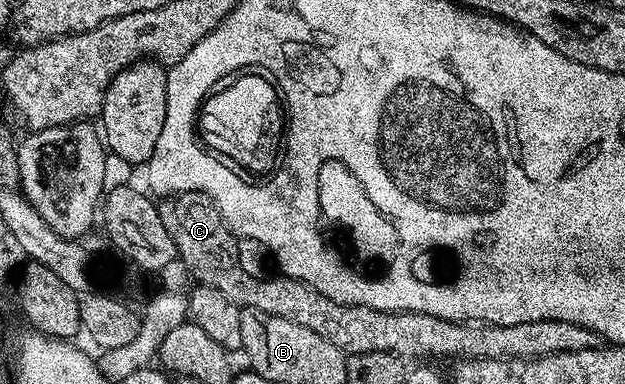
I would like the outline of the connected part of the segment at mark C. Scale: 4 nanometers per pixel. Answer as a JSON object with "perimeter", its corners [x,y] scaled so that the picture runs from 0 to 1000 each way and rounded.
{"perimeter":[[[291,500],[290,505],[270,505],[254,518],[253,534],[256,539],[256,560],[259,563],[259,583],[266,583],[266,604],[272,604],[272,615],[278,625],[282,638],[282,659],[286,680],[294,680],[298,701],[307,711],[307,734],[334,745],[336,750],[349,750],[349,760],[357,760],[366,781],[374,781],[374,792],[381,792],[386,802],[413,802],[419,813],[432,813],[438,823],[451,823],[451,833],[470,833],[470,844],[483,844],[483,854],[496,854],[496,865],[509,865],[509,875],[525,880],[528,896],[534,896],[542,911],[550,914],[552,924],[562,927],[566,922],[578,922],[579,917],[627,917],[629,922],[640,924],[648,938],[658,938],[658,932],[672,932],[666,938],[678,938],[683,922],[693,922],[698,932],[723,932],[722,938],[741,938],[746,932],[866,932],[875,922],[891,922],[893,917],[926,917],[928,911],[952,911],[962,898],[963,883],[960,870],[954,859],[946,859],[936,849],[926,849],[925,844],[912,844],[906,833],[848,833],[848,844],[810,844],[808,849],[784,849],[778,839],[722,839],[720,833],[707,833],[701,823],[688,823],[686,818],[670,818],[669,813],[637,813],[635,818],[626,818],[616,807],[600,807],[598,802],[586,802],[584,797],[555,797],[546,786],[536,786],[528,781],[522,771],[515,771],[502,750],[496,750],[490,737],[478,734],[475,724],[458,724],[453,719],[440,719],[442,724],[432,724],[432,719],[410,721],[400,716],[387,703],[381,677],[381,646],[378,643],[379,622],[374,617],[370,599],[365,596],[365,586],[358,581],[358,568],[349,552],[349,542],[336,521],[336,510],[330,510],[323,500]]]}

